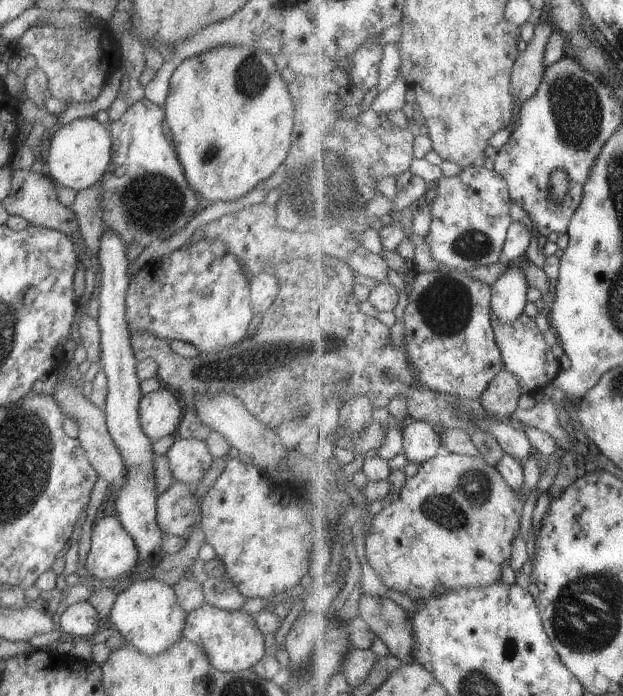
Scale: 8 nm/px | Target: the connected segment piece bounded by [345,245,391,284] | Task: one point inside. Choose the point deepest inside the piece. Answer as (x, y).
(375, 267)

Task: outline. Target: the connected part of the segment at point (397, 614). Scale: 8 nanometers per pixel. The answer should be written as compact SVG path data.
M367 595L360 600L360 615L405 665L417 662L414 658L414 628L407 609L393 599Z

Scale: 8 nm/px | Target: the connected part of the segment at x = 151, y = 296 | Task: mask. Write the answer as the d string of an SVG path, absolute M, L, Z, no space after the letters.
M203 237L196 243L181 245L162 256L149 259L132 274L124 294L124 315L129 331L147 331L161 340L192 344L200 353L214 353L232 347L245 337L247 324L253 316L247 274L222 240Z

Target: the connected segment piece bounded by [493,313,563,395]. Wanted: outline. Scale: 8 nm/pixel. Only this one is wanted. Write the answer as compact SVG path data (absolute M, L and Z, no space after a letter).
M523 313L517 320L502 323L499 319L493 320L496 340L502 349L502 359L505 368L516 374L524 388L524 393L536 394L537 391L553 384L555 377L563 370L559 359L553 354L551 346L547 344L543 332L539 330L535 318Z

